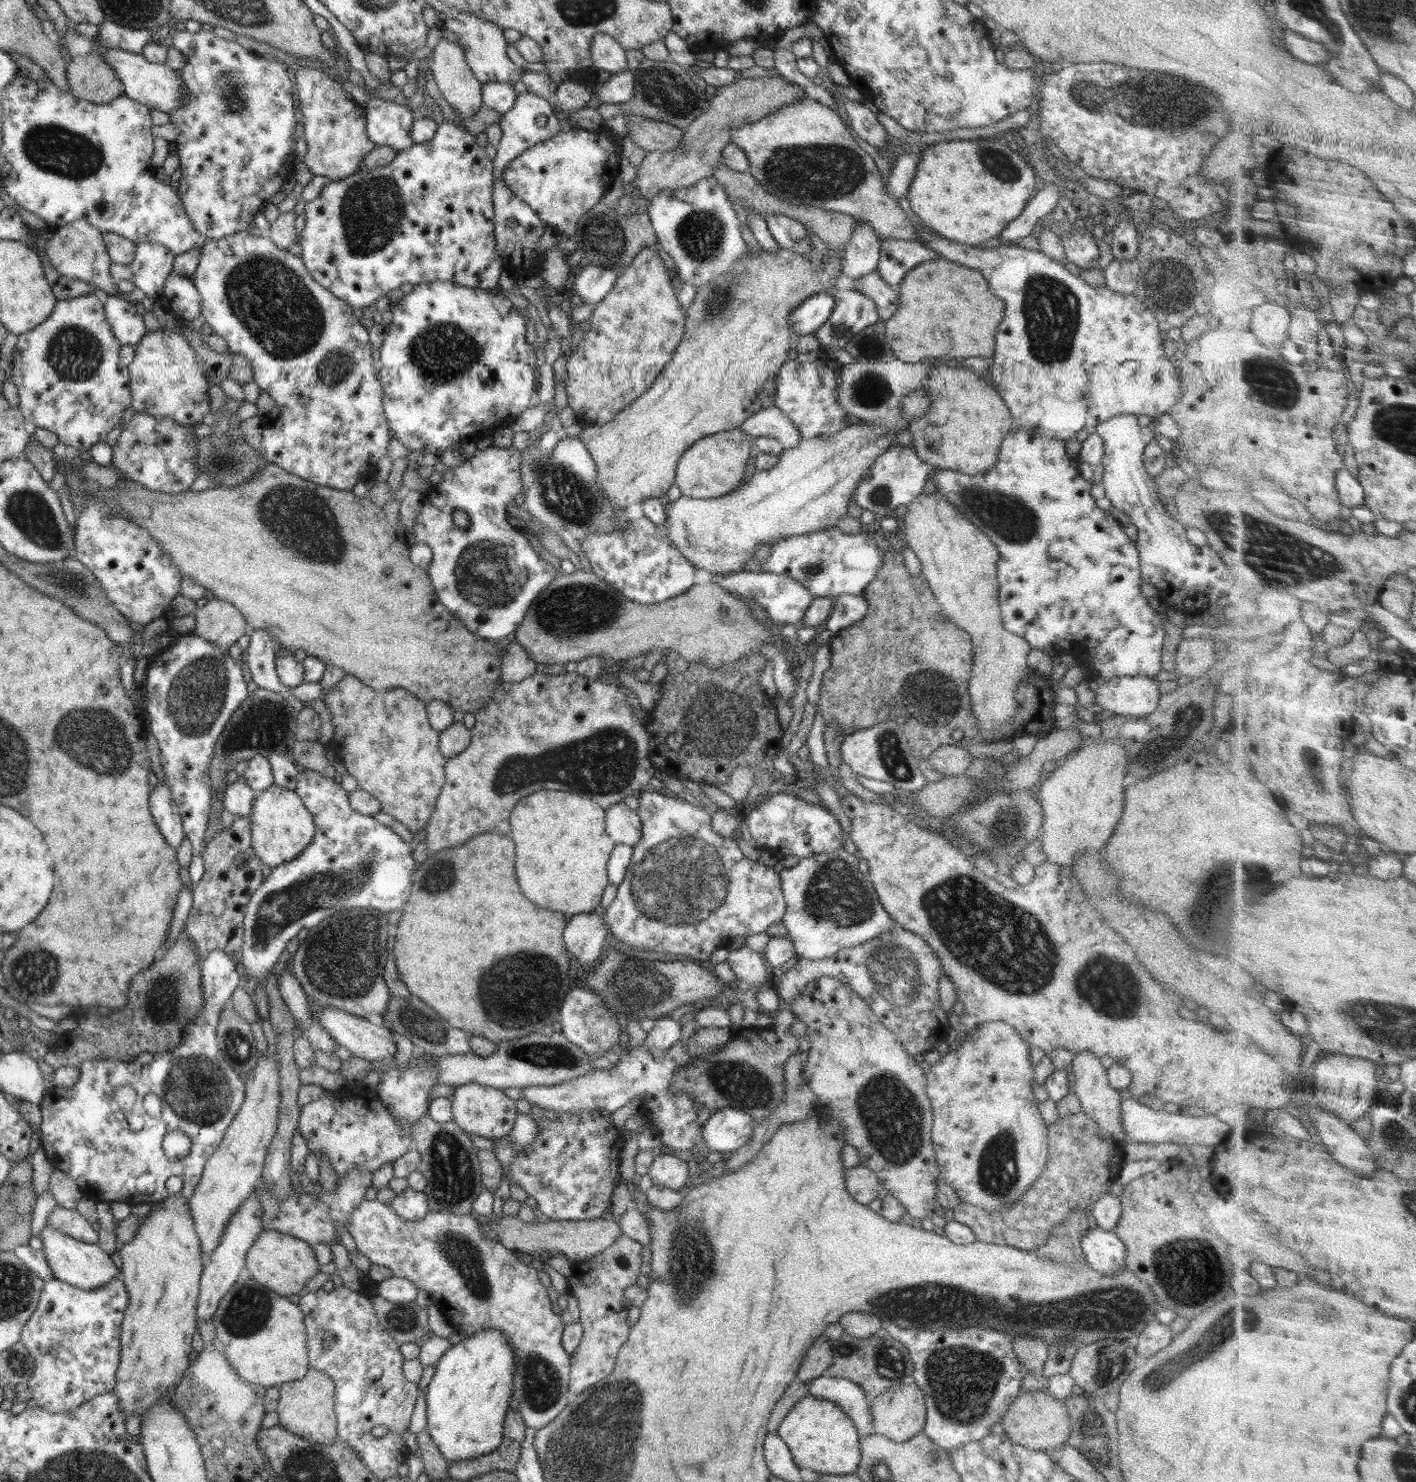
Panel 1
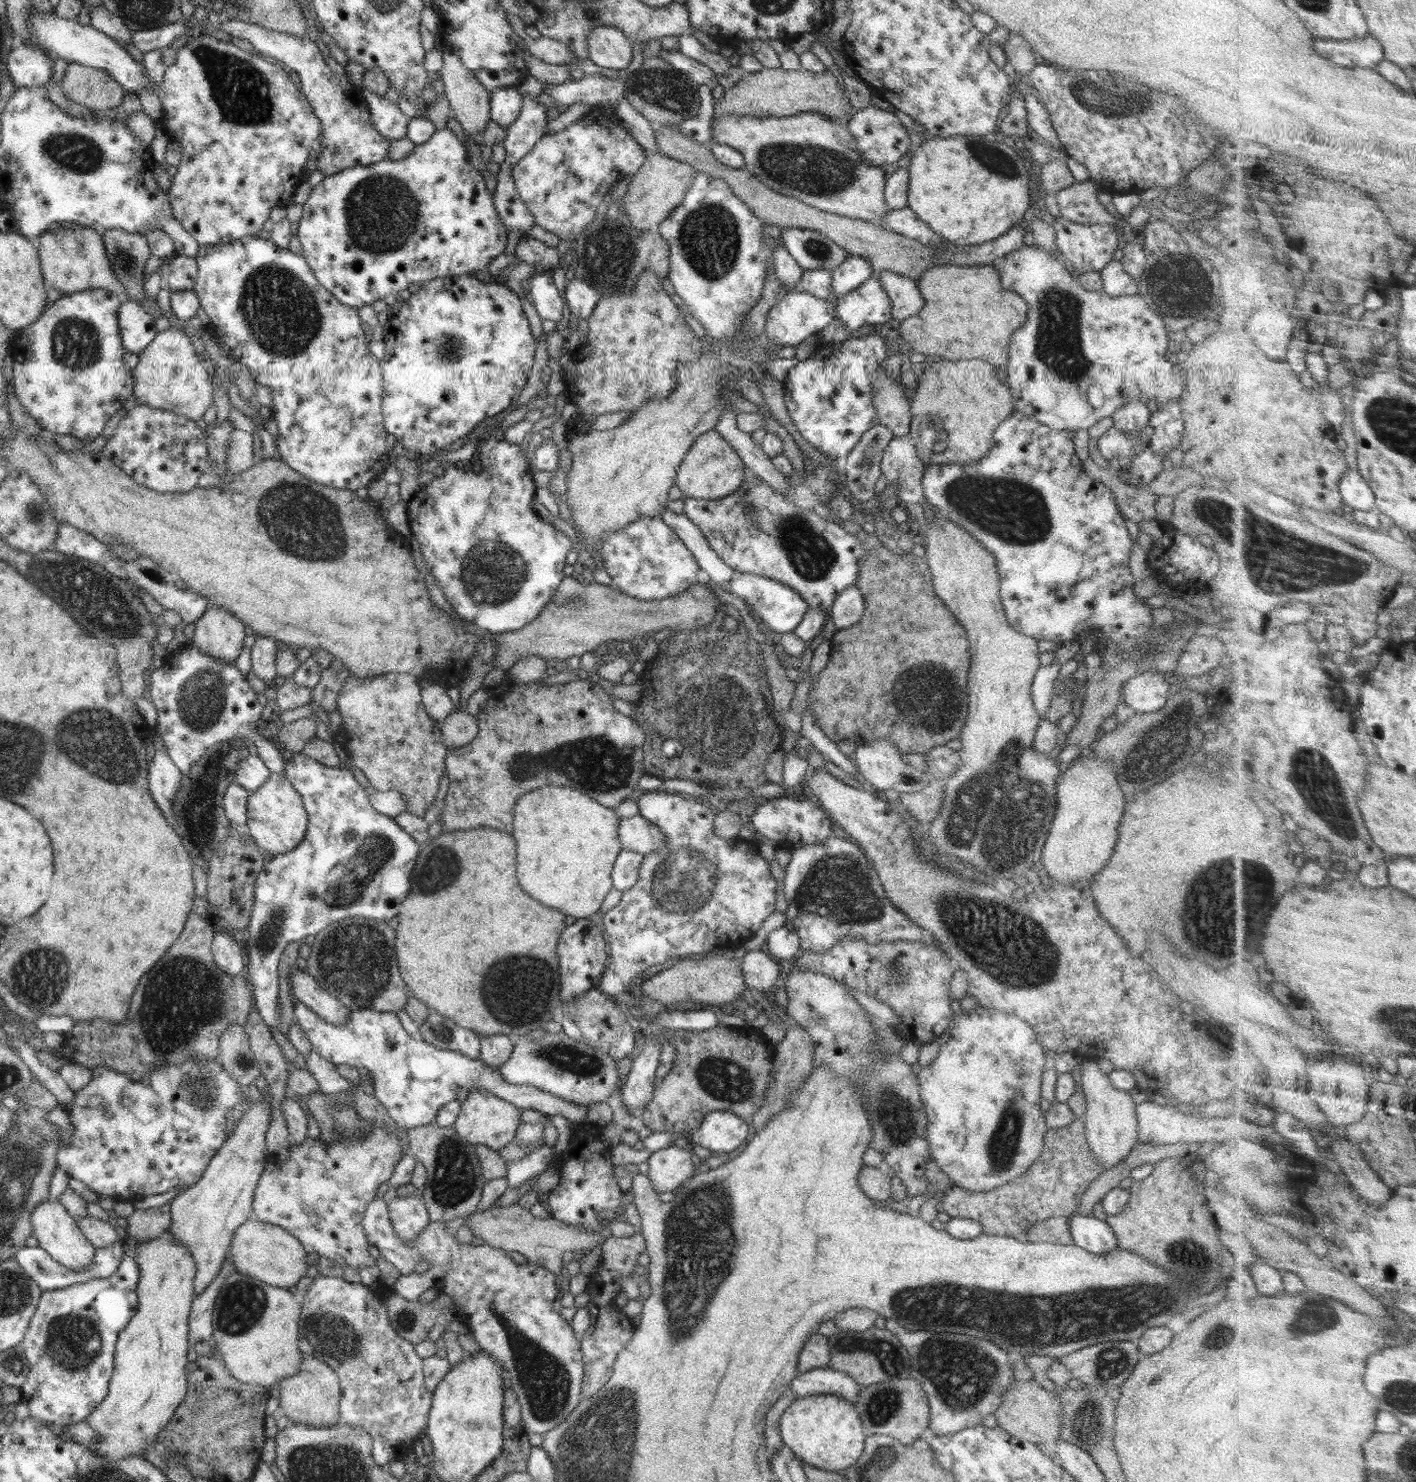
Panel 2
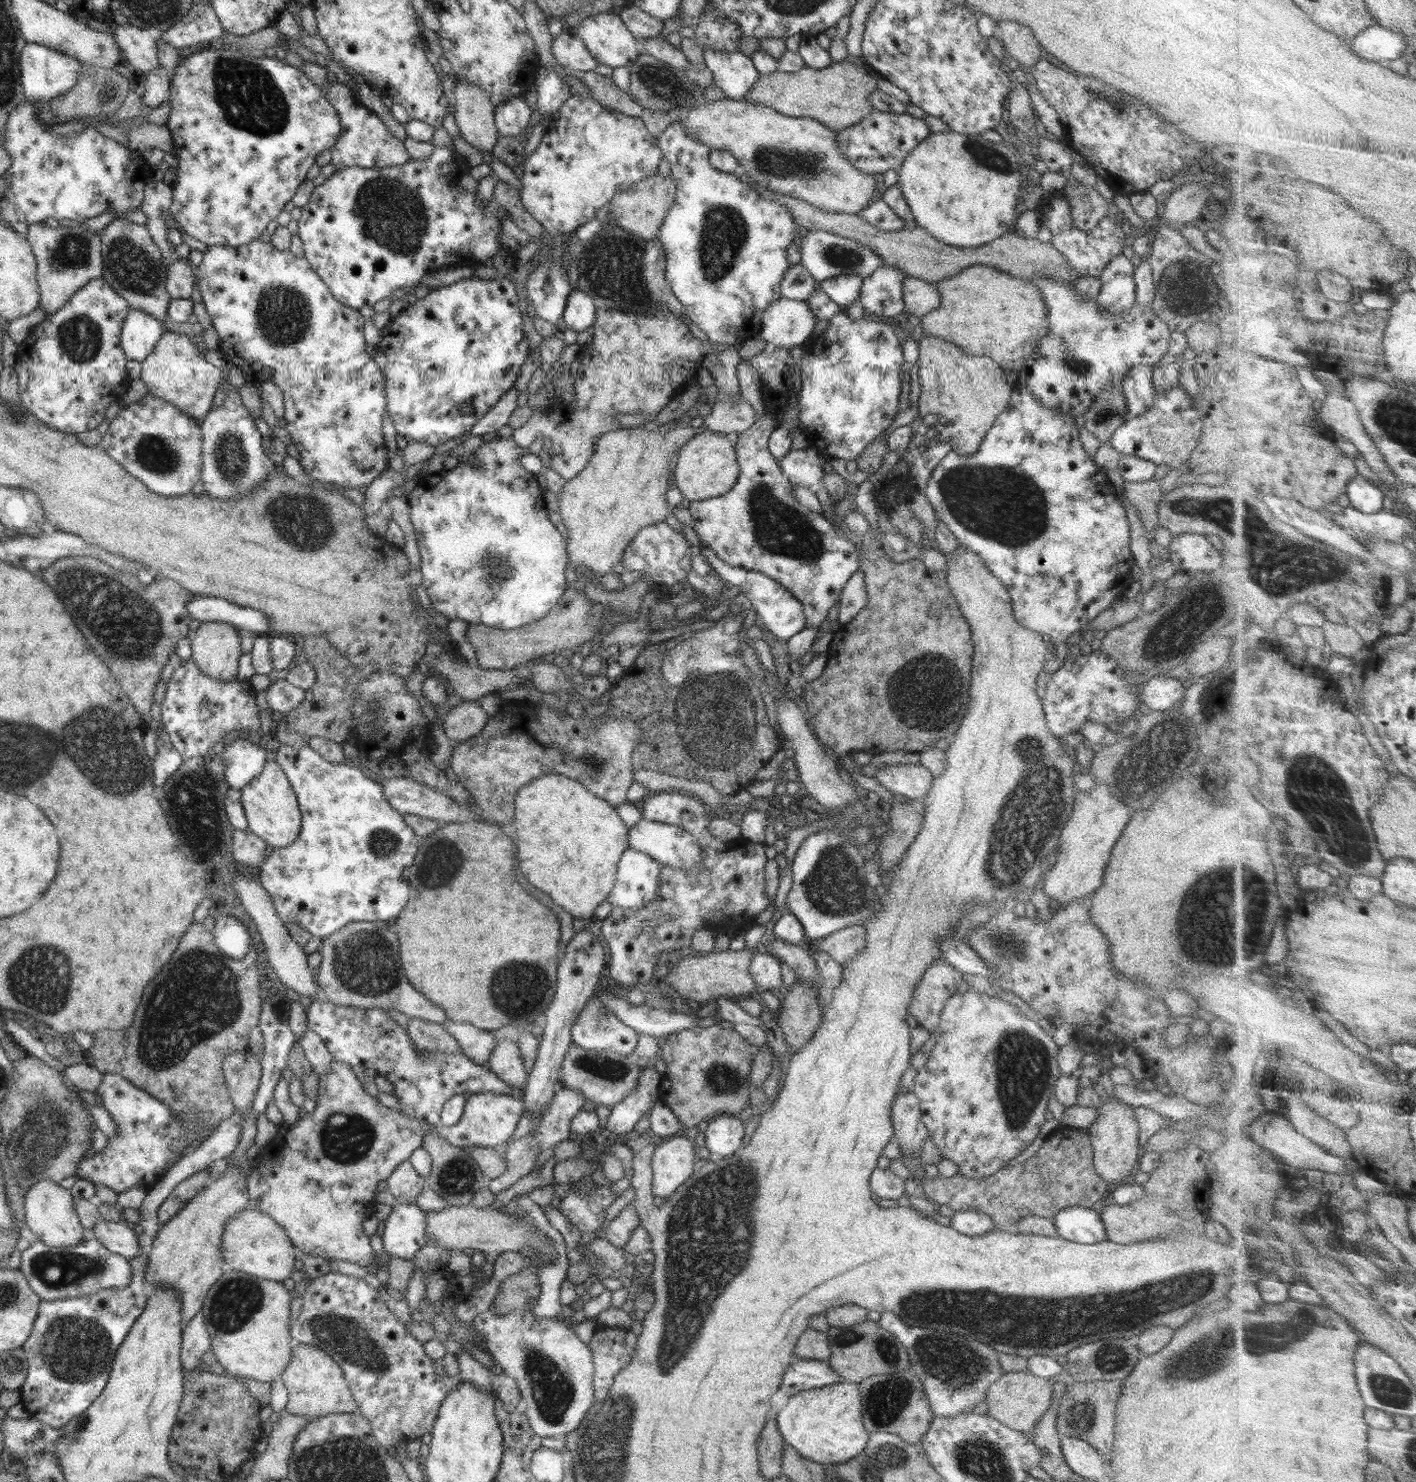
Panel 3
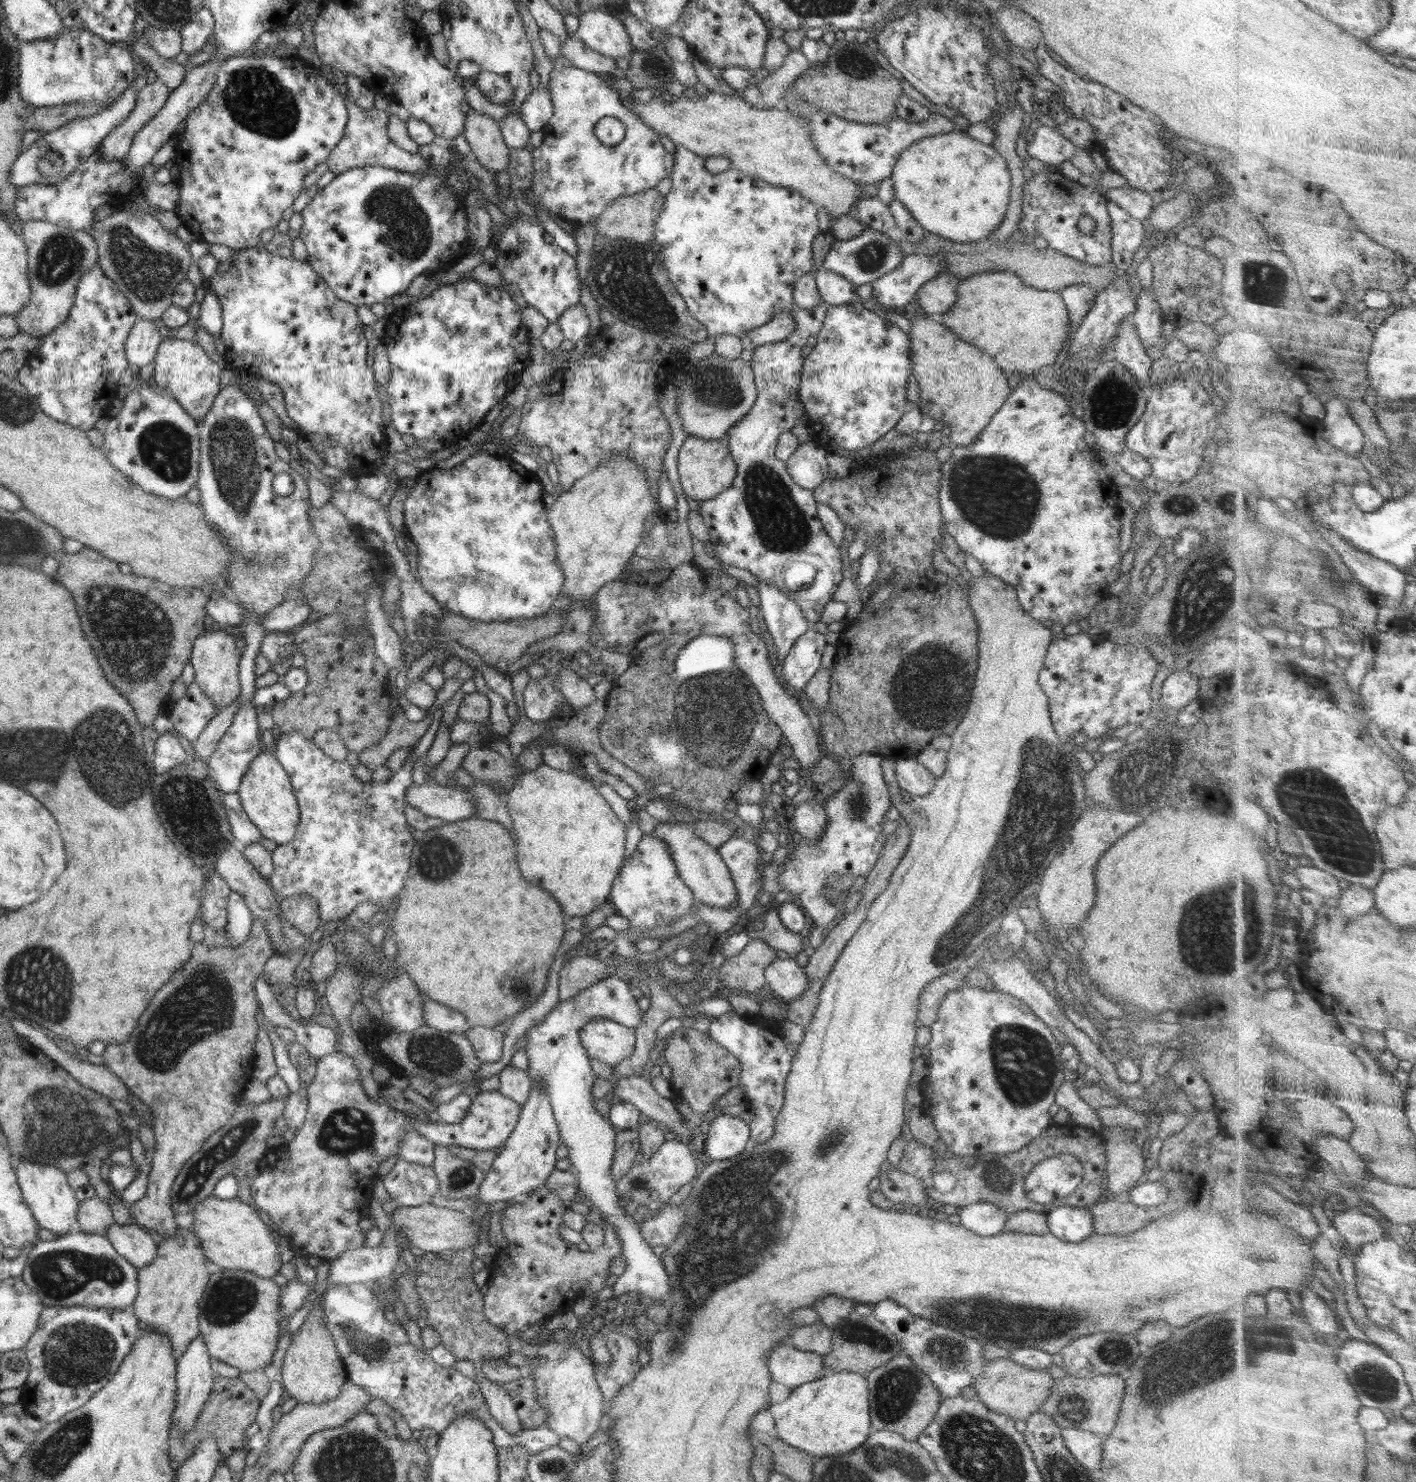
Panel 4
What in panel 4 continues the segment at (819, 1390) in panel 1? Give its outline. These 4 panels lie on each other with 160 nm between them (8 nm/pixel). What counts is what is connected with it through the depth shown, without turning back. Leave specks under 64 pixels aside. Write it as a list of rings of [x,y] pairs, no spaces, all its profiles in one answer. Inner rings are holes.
[[[788,1337],[773,1348],[767,1363],[772,1380],[792,1389],[829,1373],[821,1355],[794,1348]]]

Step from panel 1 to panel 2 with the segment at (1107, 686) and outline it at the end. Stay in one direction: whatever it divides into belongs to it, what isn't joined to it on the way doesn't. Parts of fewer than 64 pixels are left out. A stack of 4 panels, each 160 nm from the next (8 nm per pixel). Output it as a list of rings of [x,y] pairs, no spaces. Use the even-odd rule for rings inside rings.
[[[1159,671],[1144,672],[1130,680],[1121,690],[1124,703],[1136,713],[1152,713],[1161,710],[1171,694],[1169,692],[1172,676]]]

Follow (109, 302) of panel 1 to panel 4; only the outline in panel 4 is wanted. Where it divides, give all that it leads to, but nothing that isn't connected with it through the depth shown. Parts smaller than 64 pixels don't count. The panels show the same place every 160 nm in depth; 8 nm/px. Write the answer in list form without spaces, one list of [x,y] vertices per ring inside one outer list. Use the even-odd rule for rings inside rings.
[[[139,319],[125,342],[126,360],[130,366],[138,368],[153,364],[162,341],[161,334],[153,321]]]

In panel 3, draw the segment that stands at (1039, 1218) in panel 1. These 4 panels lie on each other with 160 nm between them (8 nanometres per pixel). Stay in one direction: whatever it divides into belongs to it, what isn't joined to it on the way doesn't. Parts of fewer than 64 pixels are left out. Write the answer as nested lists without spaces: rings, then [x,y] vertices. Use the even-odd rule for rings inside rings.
[[[1058,1125],[1044,1140],[1036,1156],[1015,1166],[997,1170],[984,1179],[968,1179],[956,1174],[952,1178],[935,1176],[920,1181],[926,1198],[940,1206],[945,1204],[954,1211],[979,1210],[987,1214],[997,1226],[1016,1225],[1026,1216],[1053,1219],[1057,1212],[1070,1207],[1092,1208],[1108,1189],[1095,1171],[1093,1149],[1086,1129]]]

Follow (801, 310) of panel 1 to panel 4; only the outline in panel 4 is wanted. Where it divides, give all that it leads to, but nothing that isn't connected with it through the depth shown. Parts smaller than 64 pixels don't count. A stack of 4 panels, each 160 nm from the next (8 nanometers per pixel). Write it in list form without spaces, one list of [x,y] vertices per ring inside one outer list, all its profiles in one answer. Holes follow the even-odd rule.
[[[791,312],[778,313],[771,321],[747,332],[745,341],[751,346],[782,342],[795,331],[795,328],[796,323]]]

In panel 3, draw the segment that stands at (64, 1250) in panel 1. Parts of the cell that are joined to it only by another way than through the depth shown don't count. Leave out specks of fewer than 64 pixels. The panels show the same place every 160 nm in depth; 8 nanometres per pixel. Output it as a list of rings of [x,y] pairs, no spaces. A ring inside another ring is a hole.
[[[44,1179],[30,1187],[24,1198],[25,1224],[38,1240],[54,1248],[67,1248],[82,1243],[88,1236],[79,1221],[70,1190],[55,1181]]]

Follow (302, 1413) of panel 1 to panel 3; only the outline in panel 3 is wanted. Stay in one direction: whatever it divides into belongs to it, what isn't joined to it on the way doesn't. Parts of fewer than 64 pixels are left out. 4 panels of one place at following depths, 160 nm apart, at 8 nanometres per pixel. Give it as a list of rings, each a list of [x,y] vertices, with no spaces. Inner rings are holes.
[[[293,1343],[291,1353],[290,1362],[280,1376],[288,1390],[287,1413],[314,1419],[328,1414],[355,1413],[358,1410],[340,1365],[327,1352],[317,1346]]]

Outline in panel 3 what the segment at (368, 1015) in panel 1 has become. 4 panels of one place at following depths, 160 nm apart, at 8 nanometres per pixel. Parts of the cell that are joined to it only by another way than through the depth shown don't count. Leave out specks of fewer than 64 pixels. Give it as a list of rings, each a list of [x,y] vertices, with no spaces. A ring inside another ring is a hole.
[[[352,922],[323,939],[319,947],[322,962],[315,971],[321,998],[332,1004],[381,1011],[398,1010],[410,1018],[442,1024],[447,1014],[418,992],[404,976],[398,956],[398,938],[388,928],[372,922]]]

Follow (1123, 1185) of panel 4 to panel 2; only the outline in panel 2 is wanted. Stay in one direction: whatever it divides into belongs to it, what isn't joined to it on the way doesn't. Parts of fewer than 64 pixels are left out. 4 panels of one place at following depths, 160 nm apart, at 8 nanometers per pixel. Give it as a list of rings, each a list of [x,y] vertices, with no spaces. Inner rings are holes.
[[[1081,1061],[1080,1078],[1082,1079],[1081,1092],[1084,1093],[1086,1099],[1086,1110],[1081,1119],[1085,1126],[1087,1144],[1094,1156],[1096,1156],[1096,1160],[1102,1163],[1105,1170],[1115,1167],[1120,1161],[1126,1160],[1130,1156],[1130,1152],[1134,1150],[1134,1147],[1139,1141],[1139,1127],[1132,1092],[1114,1088],[1108,1075],[1100,1070],[1096,1061]]]

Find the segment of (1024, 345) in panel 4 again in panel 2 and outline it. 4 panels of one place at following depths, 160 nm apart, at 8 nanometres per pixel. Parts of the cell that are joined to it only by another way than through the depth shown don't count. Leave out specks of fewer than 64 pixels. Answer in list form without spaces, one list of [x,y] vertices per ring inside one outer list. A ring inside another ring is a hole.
[[[936,265],[926,269],[915,279],[924,297],[924,308],[916,316],[901,320],[899,334],[911,346],[910,353],[936,354],[934,357],[948,360],[982,358],[997,370],[1002,371],[1008,362],[1008,347],[1014,330],[1027,319],[1028,305],[1016,294],[1001,285],[999,271],[994,265]]]

